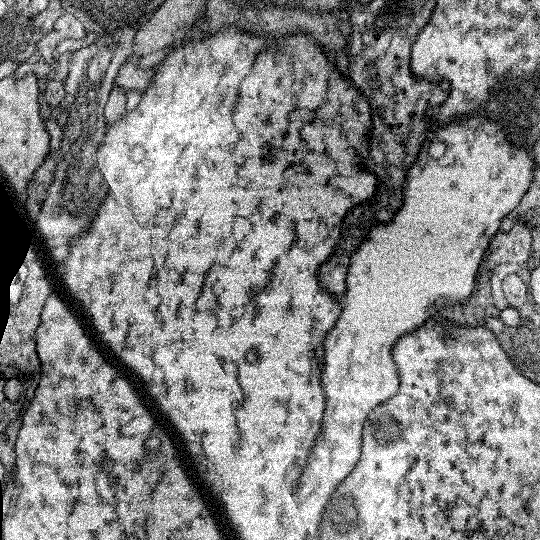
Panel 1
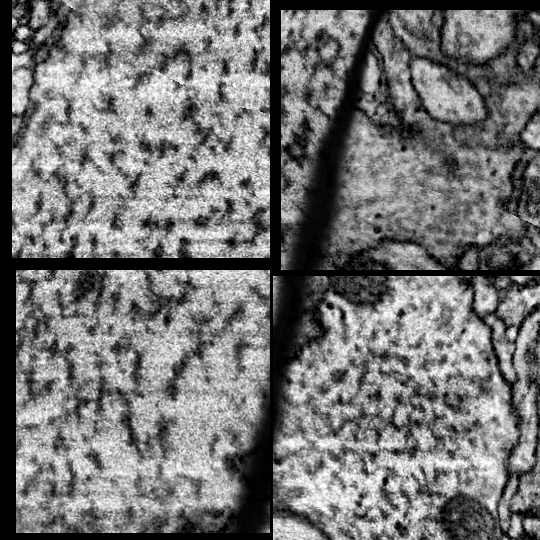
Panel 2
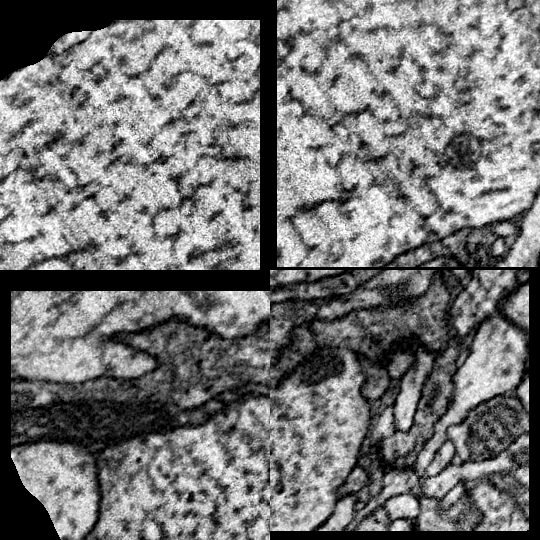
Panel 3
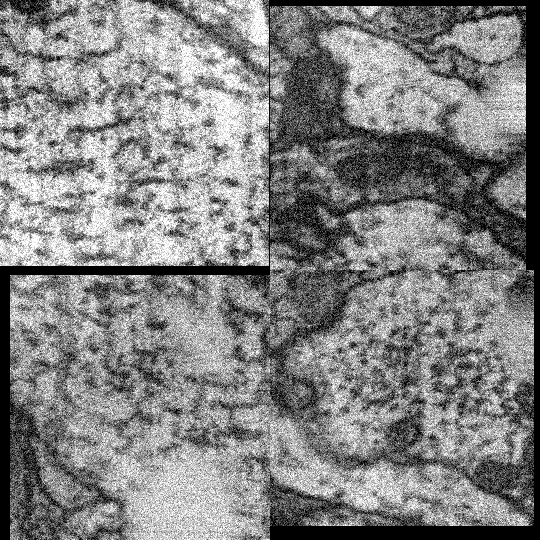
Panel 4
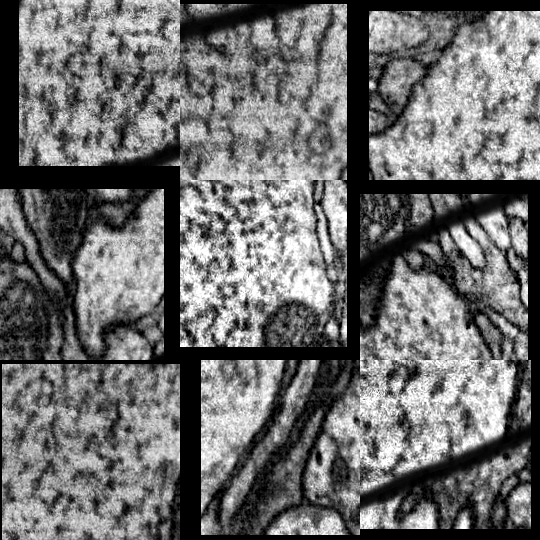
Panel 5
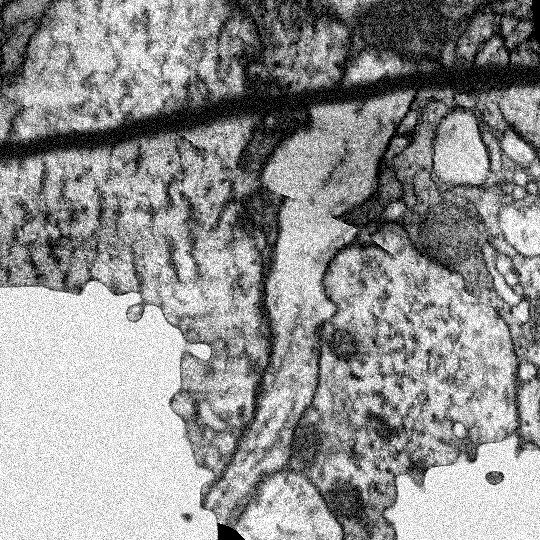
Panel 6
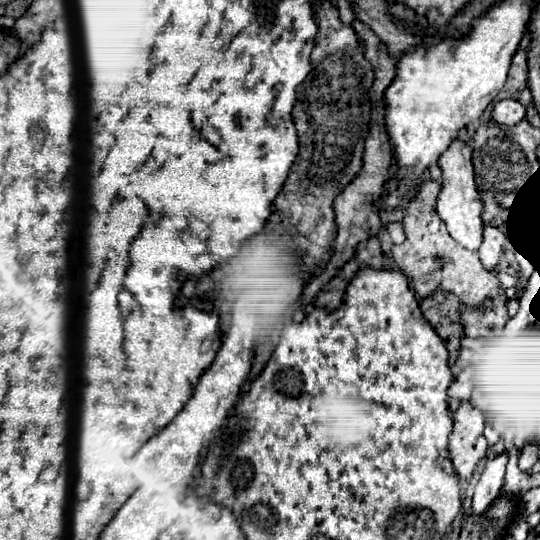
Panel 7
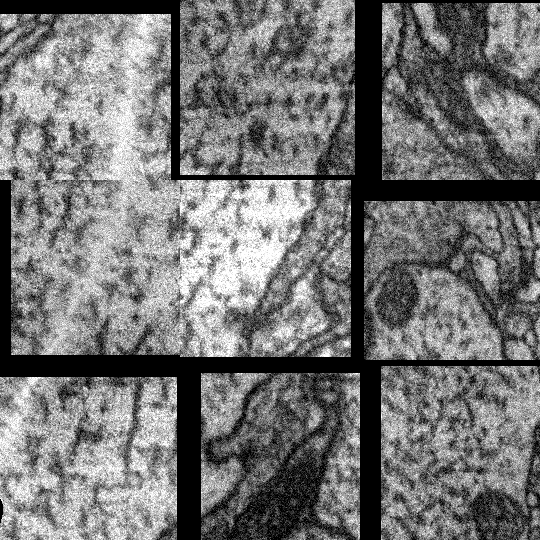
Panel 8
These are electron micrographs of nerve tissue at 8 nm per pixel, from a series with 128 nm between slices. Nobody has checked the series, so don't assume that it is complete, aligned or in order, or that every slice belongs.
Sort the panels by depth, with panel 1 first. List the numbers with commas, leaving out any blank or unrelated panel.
1, 6, 4, 7, 5, 3, 8, 2

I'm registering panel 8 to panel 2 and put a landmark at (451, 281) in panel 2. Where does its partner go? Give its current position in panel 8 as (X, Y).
(467, 289)

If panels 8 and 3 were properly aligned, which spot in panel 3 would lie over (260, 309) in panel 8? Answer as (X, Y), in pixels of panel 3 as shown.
(238, 318)

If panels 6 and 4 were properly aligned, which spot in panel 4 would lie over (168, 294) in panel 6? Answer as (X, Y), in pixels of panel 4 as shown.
(78, 75)

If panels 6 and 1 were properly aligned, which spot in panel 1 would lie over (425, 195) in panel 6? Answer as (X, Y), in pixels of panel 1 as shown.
(515, 307)

